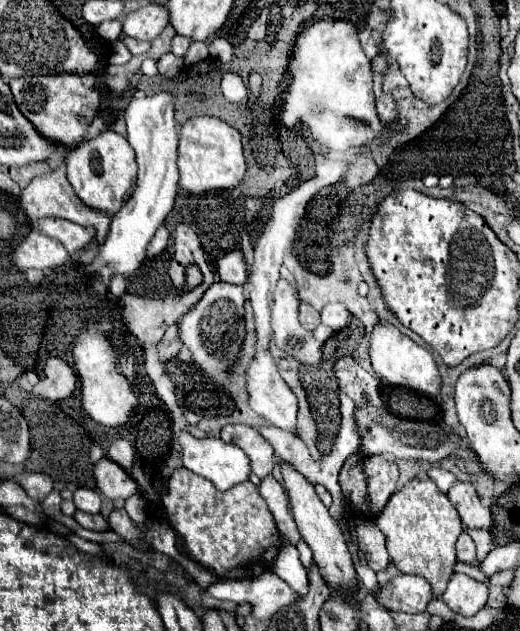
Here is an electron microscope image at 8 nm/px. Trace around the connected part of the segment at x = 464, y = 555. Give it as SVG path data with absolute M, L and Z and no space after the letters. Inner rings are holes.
M462 532L460 538L458 538L458 542L460 542L460 544L456 544L458 560L464 562L464 564L474 562L474 558L476 558L476 546L474 546L474 540L472 540L466 532Z

